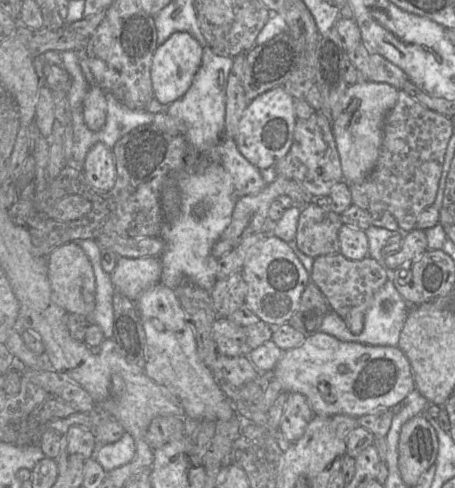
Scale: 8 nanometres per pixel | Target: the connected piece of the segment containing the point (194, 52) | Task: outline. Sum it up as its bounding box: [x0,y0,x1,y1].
[151,32,202,107]

